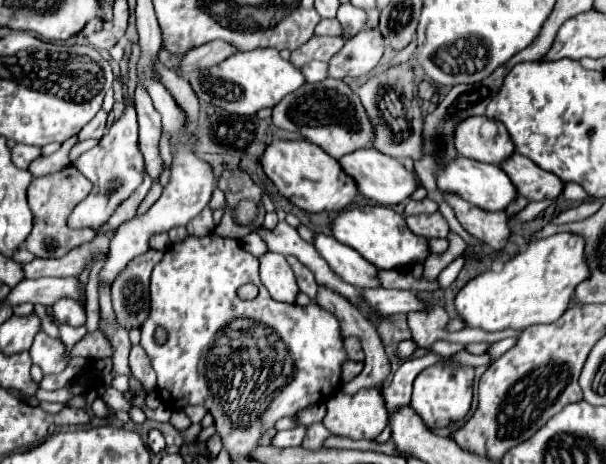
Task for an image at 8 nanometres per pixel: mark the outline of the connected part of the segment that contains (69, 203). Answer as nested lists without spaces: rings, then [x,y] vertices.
[[[67,166],[59,172],[31,180],[31,184],[27,188],[27,200],[29,200],[29,208],[33,212],[33,230],[31,230],[29,238],[25,240],[25,248],[33,256],[61,258],[69,250],[77,248],[79,244],[93,240],[95,234],[91,230],[73,230],[67,226],[67,216],[73,212],[75,204],[79,204],[89,194],[89,190],[91,190],[91,182],[85,176],[81,176],[81,172],[77,172],[77,168],[73,168],[73,166]]]

